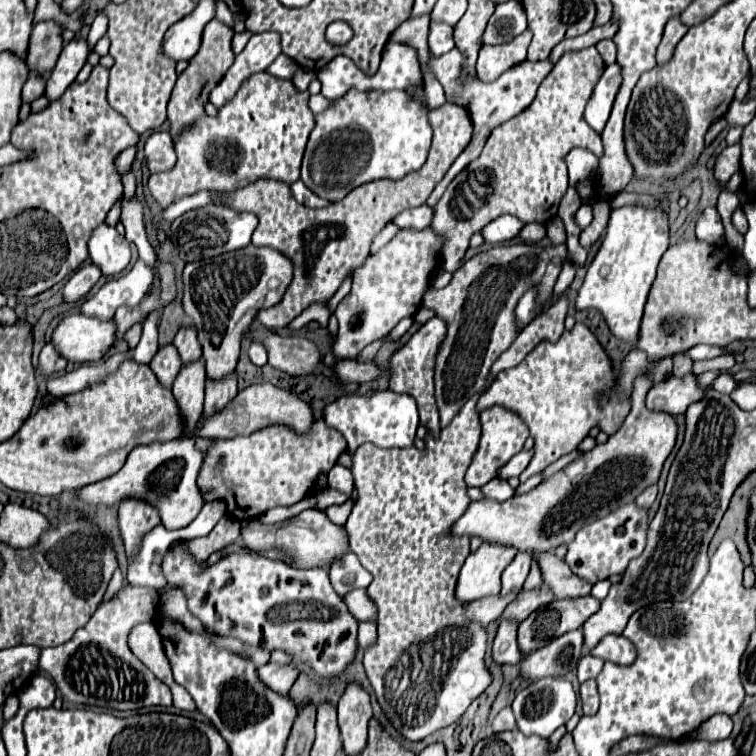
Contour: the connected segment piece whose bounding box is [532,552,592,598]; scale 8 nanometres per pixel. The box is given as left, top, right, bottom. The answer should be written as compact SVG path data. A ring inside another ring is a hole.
M532 552L532 560L538 562L538 568L542 570L542 580L546 586L550 586L554 598L580 598L590 594L592 586L582 578L576 578L570 566L566 566L564 560L556 558L554 552L546 554Z

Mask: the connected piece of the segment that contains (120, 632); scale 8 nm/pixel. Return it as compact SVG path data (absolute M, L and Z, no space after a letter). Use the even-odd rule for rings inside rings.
M122 588L112 600L102 602L92 614L90 622L80 628L72 640L54 648L42 648L38 658L38 670L52 676L60 694L74 704L138 710L146 706L170 706L170 690L164 682L154 678L152 670L146 670L138 658L134 658L126 638L130 630L142 622L156 620L158 592L146 588Z

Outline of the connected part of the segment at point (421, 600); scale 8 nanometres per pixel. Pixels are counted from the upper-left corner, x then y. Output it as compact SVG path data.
M476 398L466 402L454 420L441 429L438 438L430 433L426 435L424 452L418 448L384 450L370 442L352 452L352 476L354 484L358 484L358 500L346 528L350 532L350 550L374 578L368 586L368 596L378 606L378 642L366 650L364 668L380 708L392 726L398 726L398 732L410 742L420 742L436 730L454 724L490 684L490 672L484 664L486 630L466 620L462 616L466 604L454 598L458 572L470 554L470 538L450 534L452 522L470 504L464 472L480 440Z

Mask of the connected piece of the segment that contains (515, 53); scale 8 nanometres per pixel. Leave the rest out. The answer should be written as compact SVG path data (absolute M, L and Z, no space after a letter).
M526 30L508 44L482 46L478 62L476 62L478 78L484 82L492 82L510 66L514 66L516 62L522 62L526 58L526 48L530 40L532 40L532 32Z

